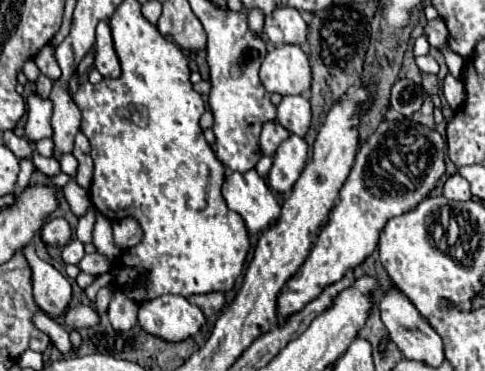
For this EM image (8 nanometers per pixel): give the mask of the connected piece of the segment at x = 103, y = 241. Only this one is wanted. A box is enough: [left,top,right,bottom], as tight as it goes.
[93,213,121,261]

